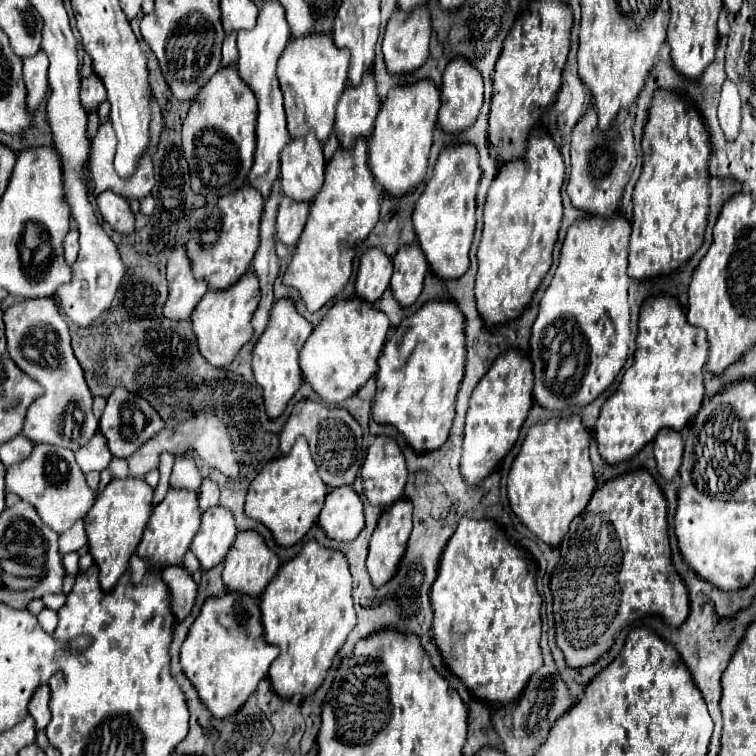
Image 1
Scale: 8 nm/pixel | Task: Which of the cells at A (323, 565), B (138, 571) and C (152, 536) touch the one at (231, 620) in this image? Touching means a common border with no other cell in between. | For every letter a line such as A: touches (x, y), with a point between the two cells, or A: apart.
A: touches (265, 638)
B: apart
C: apart

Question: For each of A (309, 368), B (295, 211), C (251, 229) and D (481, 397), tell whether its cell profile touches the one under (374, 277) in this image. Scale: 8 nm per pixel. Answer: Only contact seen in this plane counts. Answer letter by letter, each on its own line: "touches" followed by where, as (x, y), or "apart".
A: touches (364, 299)
B: apart
C: apart
D: apart

